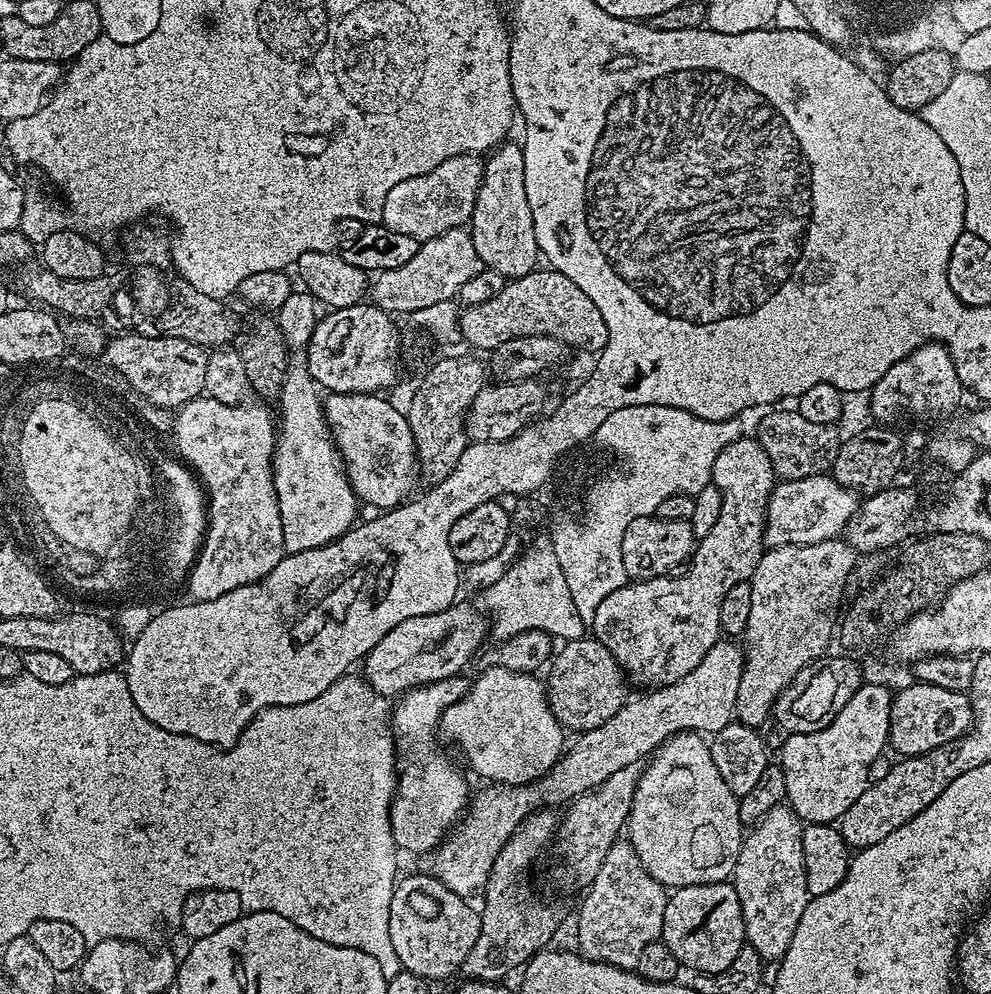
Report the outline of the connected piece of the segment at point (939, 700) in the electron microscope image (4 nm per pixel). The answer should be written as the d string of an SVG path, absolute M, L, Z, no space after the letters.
M919 682L911 683L892 697L888 743L891 751L897 752L897 757L926 756L935 748L955 744L971 730L972 701L968 692L942 690L939 686Z

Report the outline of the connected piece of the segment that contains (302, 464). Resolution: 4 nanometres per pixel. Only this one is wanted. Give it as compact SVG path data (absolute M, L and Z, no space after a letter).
M307 374L293 380L292 377L285 379L279 404L272 477L278 494L278 510L282 514L284 550L290 553L321 548L345 536L357 523L358 501L344 472L328 421L324 419L322 396L316 381Z

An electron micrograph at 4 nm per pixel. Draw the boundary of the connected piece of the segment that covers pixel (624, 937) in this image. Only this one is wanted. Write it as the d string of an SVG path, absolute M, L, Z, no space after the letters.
M617 840L607 851L594 882L584 895L576 924L575 947L580 955L587 960L601 960L604 964L635 970L645 944L657 943L663 937L667 889L641 866L628 841Z

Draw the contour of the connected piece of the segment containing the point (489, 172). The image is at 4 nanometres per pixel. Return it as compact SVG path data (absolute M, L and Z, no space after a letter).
M505 142L491 149L490 158L484 160L484 177L474 202L474 210L470 221L470 231L474 250L478 250L478 258L484 268L497 271L508 280L516 280L519 276L530 274L537 267L536 260L540 256L540 247L536 245L534 222L530 212L530 202L526 198L526 170L524 169L524 149L519 143Z

